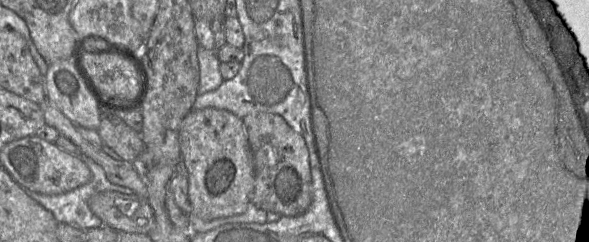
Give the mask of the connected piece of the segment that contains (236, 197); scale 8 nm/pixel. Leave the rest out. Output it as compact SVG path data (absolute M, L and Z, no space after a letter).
M192 109L180 125L179 145L192 206L188 216L213 220L245 212L252 202L255 173L243 120L227 110Z

